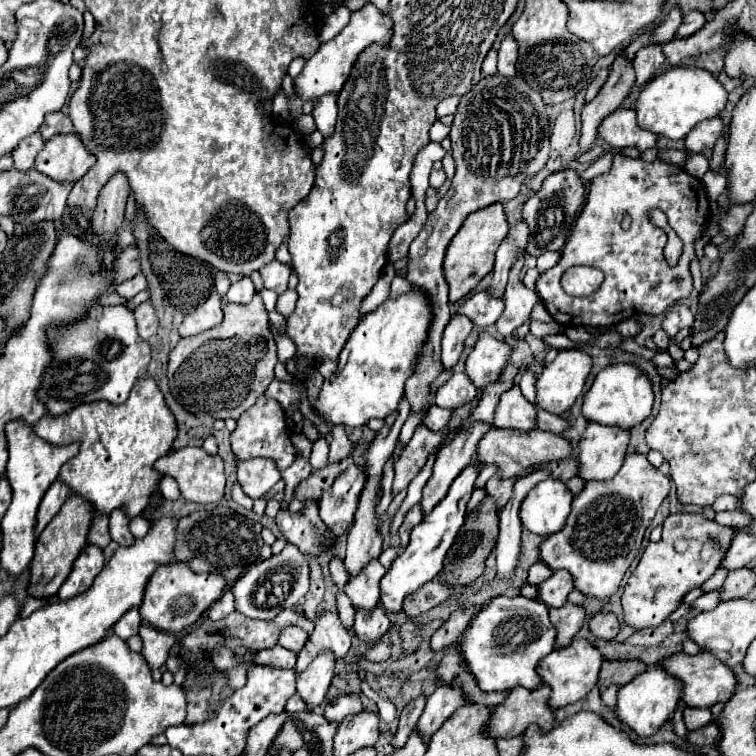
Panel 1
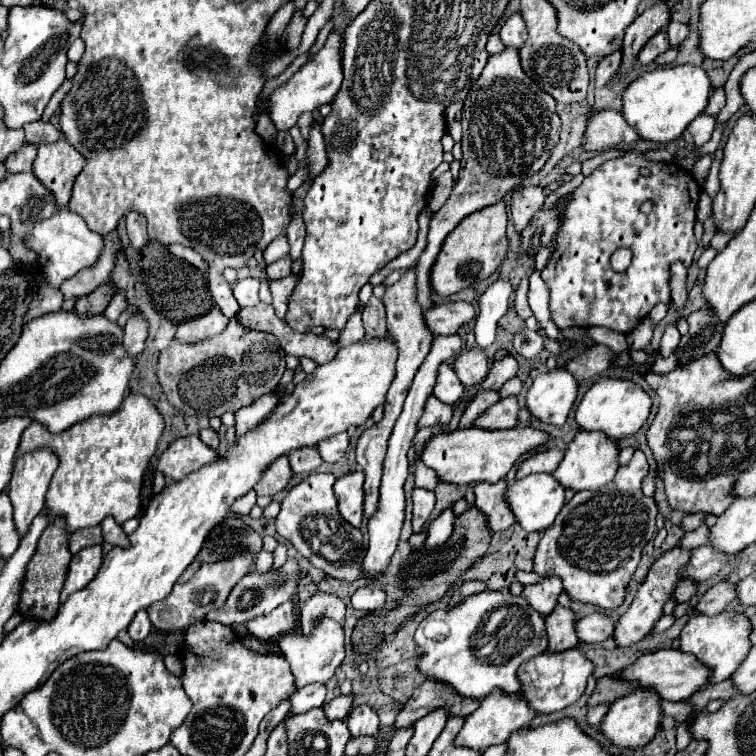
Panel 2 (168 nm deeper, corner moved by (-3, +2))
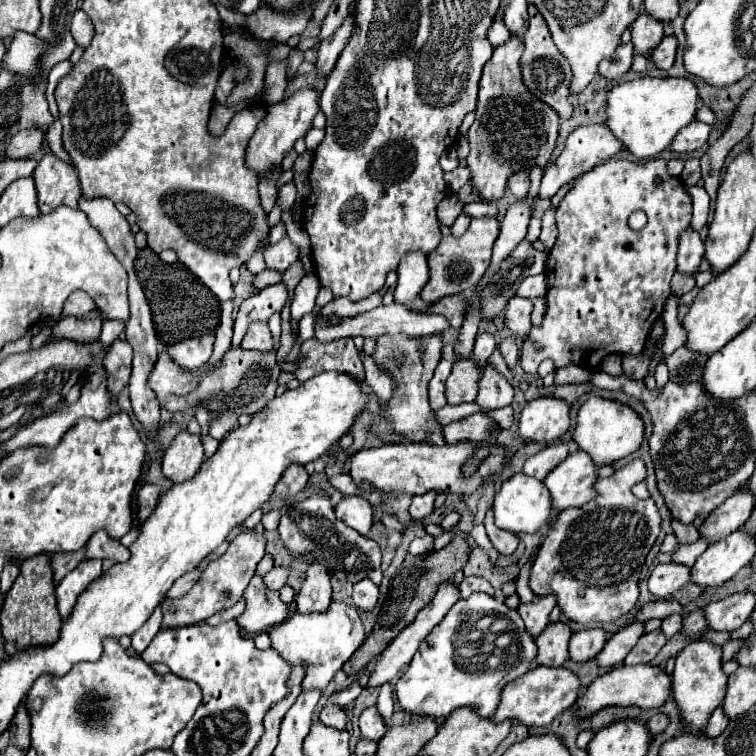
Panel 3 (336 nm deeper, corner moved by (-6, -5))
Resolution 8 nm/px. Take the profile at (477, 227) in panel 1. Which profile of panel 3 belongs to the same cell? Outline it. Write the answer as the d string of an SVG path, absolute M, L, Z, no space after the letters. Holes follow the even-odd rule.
M479 217L471 219L469 229L461 237L445 237L441 239L439 247L429 255L429 283L421 291L421 299L427 303L437 303L443 297L471 291L477 281L483 277L489 259L491 259L491 249L501 231L501 225L497 217Z

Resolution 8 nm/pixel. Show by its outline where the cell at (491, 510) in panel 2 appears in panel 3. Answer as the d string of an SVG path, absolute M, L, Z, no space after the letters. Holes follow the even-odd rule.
M487 509L487 515L485 515L485 521L483 521L485 529L487 529L487 535L489 535L489 541L493 543L493 547L503 553L503 555L509 555L517 549L519 545L519 537L513 535L511 531L505 531L505 529L499 529L495 527L493 523L493 509Z

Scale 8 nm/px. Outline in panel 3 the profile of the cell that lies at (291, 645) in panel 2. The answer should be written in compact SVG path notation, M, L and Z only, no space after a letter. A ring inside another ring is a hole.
M333 601L329 611L325 613L311 613L311 615L295 613L289 621L271 627L269 637L271 637L271 647L279 651L279 655L291 663L291 667L295 665L305 667L305 679L301 683L303 691L325 689L331 683L333 675L365 641L359 611L339 601Z

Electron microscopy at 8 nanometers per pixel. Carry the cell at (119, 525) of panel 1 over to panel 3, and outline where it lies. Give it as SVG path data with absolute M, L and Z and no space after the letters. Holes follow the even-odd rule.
M97 531L87 541L87 559L111 559L111 561L127 561L131 557L129 549L121 545L121 541L109 537L107 531Z

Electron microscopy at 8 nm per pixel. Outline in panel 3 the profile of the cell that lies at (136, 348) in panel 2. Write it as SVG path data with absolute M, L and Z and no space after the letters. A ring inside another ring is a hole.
M117 339L109 347L109 353L105 357L105 369L109 375L107 385L109 385L113 399L117 399L121 389L127 385L129 375L131 375L131 363L133 363L133 349L129 347L127 341Z

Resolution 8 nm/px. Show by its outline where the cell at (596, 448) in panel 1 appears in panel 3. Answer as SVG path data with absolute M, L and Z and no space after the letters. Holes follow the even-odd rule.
M579 449L569 453L567 459L545 477L545 487L551 491L553 509L563 511L569 507L581 507L597 497L597 481L597 465Z

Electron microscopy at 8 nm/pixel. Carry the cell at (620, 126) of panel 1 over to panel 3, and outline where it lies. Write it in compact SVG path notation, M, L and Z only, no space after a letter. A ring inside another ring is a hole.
M605 123L577 127L567 137L567 143L565 143L563 153L551 165L545 167L545 175L543 175L543 181L541 181L539 195L541 197L553 197L565 183L569 183L571 179L575 179L575 177L583 175L585 171L593 169L597 163L605 163L607 159L615 157L621 149L623 149L623 143L613 135L613 131L609 131L609 127L605 127Z

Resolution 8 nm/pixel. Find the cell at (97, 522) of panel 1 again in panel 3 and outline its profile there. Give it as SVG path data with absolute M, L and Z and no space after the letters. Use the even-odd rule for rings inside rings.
M85 547L73 553L57 553L51 555L51 565L53 565L53 573L55 573L55 583L59 583L69 571L73 571L81 561L85 559Z

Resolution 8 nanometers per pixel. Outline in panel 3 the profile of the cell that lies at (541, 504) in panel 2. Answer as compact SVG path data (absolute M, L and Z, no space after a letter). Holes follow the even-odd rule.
M517 473L511 479L507 479L501 489L495 495L493 501L495 511L495 525L513 533L537 533L541 527L545 527L551 519L551 495L549 489L543 485L543 481L527 477L525 473Z

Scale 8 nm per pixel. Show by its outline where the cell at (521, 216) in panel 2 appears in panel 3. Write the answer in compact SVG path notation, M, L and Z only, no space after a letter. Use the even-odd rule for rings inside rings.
M521 171L521 173L515 173L513 177L509 177L509 189L519 201L525 199L525 195L529 193L529 173Z

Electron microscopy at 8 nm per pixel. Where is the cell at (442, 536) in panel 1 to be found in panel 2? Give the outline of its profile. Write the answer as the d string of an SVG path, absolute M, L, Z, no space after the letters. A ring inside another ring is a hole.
M446 510L444 514L440 514L440 518L436 518L428 528L428 540L424 548L432 548L434 544L442 544L442 540L448 540L452 532L452 524L454 524L452 510Z

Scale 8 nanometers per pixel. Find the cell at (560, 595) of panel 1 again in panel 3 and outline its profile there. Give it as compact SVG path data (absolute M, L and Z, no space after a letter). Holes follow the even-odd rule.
M547 595L547 597L537 597L531 603L521 603L517 607L521 619L525 621L527 631L537 637L549 623L549 613L553 611L553 607L557 605L555 595Z

